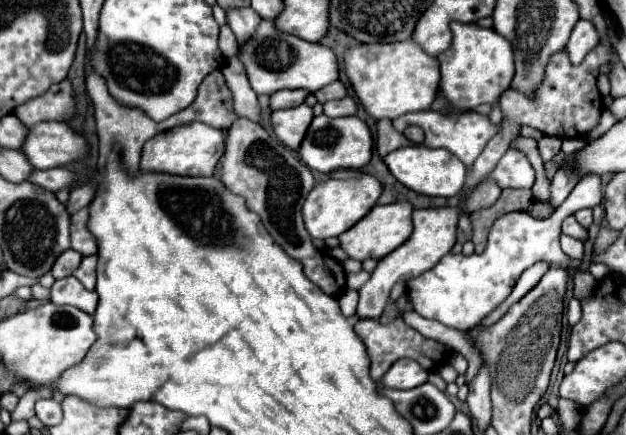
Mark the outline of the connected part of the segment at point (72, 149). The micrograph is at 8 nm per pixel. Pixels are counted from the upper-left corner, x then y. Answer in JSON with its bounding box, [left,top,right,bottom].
[22,121,88,169]

